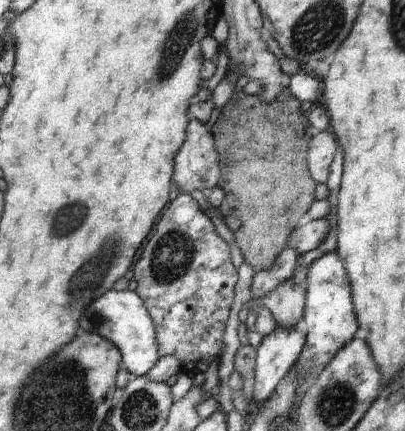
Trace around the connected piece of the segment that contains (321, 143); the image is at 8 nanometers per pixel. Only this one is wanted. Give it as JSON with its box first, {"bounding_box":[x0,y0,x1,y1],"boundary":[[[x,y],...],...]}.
{"bounding_box":[306,130,338,184],"boundary":[[[330,130],[313,132],[308,143],[306,166],[316,184],[324,184],[327,181],[330,163],[337,148],[338,142]]]}

